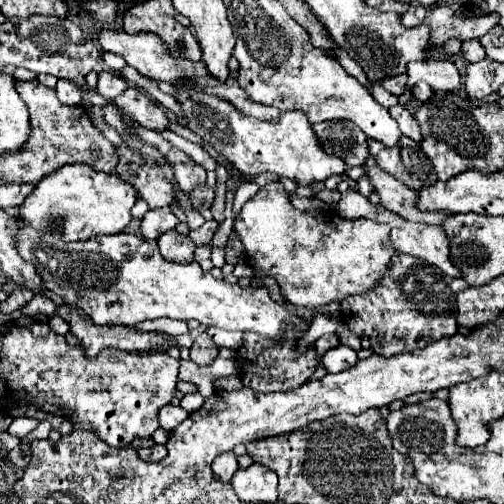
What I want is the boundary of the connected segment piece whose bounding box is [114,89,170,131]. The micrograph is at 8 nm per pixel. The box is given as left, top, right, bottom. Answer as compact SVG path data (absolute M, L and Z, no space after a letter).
M126 89L118 99L114 99L114 103L122 111L130 113L132 119L146 129L164 131L170 125L170 119L164 113L164 109L158 103L150 101L140 89Z

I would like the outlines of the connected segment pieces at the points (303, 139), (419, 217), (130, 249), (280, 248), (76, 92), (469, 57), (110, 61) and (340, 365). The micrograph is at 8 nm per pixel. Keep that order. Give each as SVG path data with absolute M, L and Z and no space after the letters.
M188 85L178 87L178 101L188 119L188 127L246 175L270 171L280 177L292 179L300 187L310 187L312 183L326 181L332 175L346 175L344 161L322 149L318 137L314 137L312 123L302 111L282 113L278 123L268 123L242 115L228 101L188 89Z
M368 163L368 173L366 173L380 195L380 201L386 209L398 213L404 219L418 221L418 223L428 223L428 225L442 225L448 215L452 213L422 213L420 209L414 209L414 201L418 201L418 193L414 193L410 187L388 175L386 171L378 169L378 165Z
M14 215L18 223L16 233L16 249L22 253L22 259L32 263L48 291L58 295L64 303L82 309L94 323L98 325L136 325L144 319L170 317L180 321L196 319L204 325L214 325L228 331L256 331L264 337L276 337L284 331L288 323L294 323L298 329L306 329L306 323L292 315L284 305L270 299L264 287L240 287L238 283L228 283L224 279L214 279L210 273L202 273L196 261L192 263L176 263L166 261L158 253L158 245L154 241L146 241L134 233L116 233L116 235L96 235L84 241L60 241L62 225L52 227L50 231L38 231L18 215Z
M278 181L260 187L260 191L244 203L234 229L246 247L246 259L248 265L254 267L256 277L274 277L282 289L282 295L296 307L324 307L332 301L342 301L348 295L374 289L390 269L390 257L394 253L394 245L390 243L390 225L370 219L346 221L334 211L298 211L290 205L288 193Z
M60 79L58 85L56 85L56 93L58 93L58 99L64 103L64 105L80 105L82 103L82 93L80 89L70 83L70 81L64 81Z
M470 39L470 41L464 41L462 43L462 55L468 63L476 63L476 61L482 61L486 57L482 45L478 39Z
M104 53L104 63L106 63L106 67L110 69L110 71L116 71L116 73L120 73L122 69L124 69L124 65L126 65L126 61L120 57L120 55L114 55L114 53Z
M338 345L330 351L326 351L322 365L328 369L328 373L340 373L344 369L350 369L358 361L358 355L352 347L348 345Z

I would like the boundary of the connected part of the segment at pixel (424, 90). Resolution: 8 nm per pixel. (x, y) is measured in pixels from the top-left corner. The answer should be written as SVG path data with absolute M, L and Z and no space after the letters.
M418 83L418 85L414 85L414 87L412 87L412 95L414 95L414 99L418 99L418 101L426 103L426 101L434 95L434 91L432 91L426 83Z

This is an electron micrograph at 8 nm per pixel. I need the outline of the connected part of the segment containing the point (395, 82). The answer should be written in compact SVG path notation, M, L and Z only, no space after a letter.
M398 75L398 77L386 77L382 83L380 83L386 91L390 91L392 95L400 97L402 93L406 93L406 75Z

